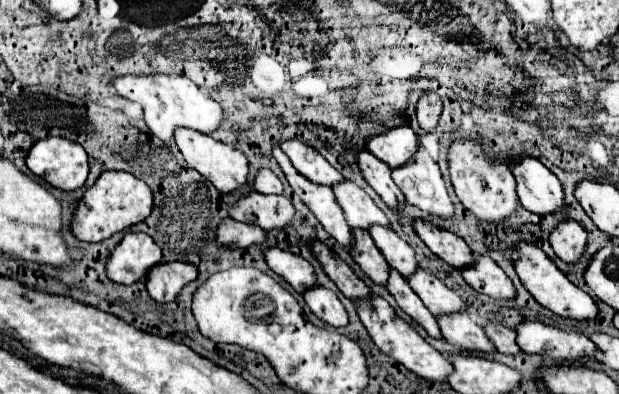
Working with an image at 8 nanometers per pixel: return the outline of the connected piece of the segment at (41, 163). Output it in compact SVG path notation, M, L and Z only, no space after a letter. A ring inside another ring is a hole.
M45 138L35 142L27 154L27 168L65 192L83 188L89 174L85 150L77 146L77 142L65 138Z

